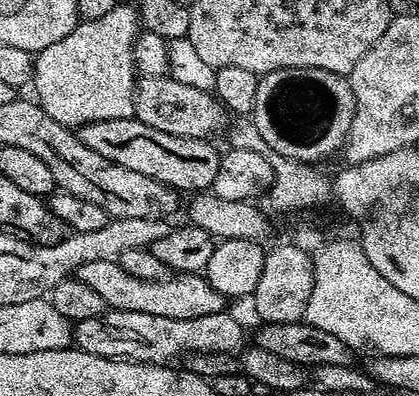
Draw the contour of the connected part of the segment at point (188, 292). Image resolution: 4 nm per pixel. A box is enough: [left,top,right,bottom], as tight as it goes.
[77,260,225,318]

